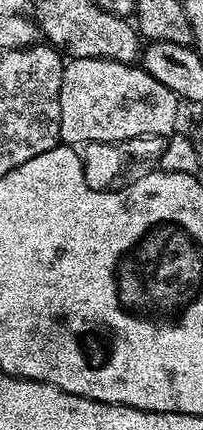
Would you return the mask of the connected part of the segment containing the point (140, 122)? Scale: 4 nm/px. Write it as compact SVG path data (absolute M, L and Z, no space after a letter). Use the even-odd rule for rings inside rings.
M72 57L64 68L63 85L60 86L60 141L67 146L84 146L97 138L117 138L127 140L136 134L146 132L147 135L164 134L169 136L176 131L179 98L167 89L158 79L151 77L144 67L125 64L109 59Z

